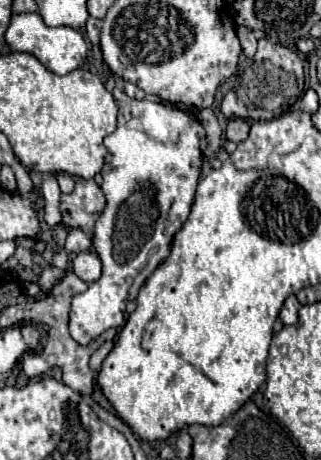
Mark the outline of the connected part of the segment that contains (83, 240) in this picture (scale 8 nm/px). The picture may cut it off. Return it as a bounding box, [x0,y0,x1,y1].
[64,229,92,253]

